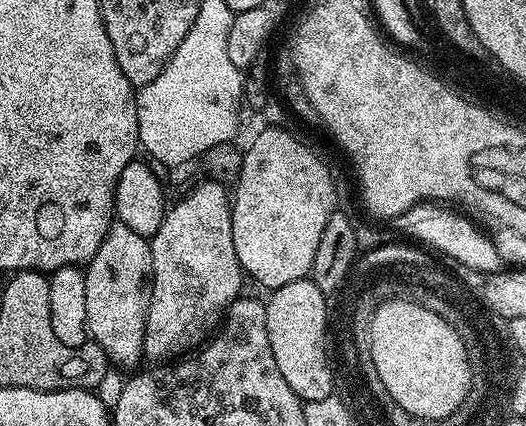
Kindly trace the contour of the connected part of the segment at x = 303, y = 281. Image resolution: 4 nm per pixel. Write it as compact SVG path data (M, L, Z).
M305 277L269 291L265 299L268 344L272 344L276 368L280 368L288 388L292 388L292 392L296 392L296 396L302 399L303 403L324 400L335 393L335 386L327 379L330 374L326 370L320 336L319 308L326 302L326 298L319 297L318 293L320 290L316 288L314 281Z

